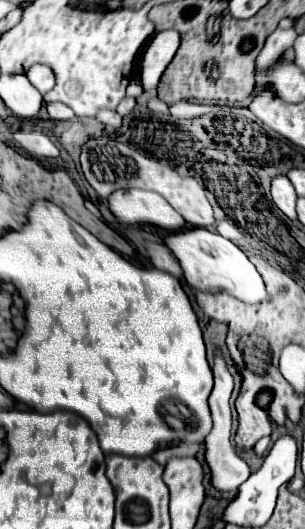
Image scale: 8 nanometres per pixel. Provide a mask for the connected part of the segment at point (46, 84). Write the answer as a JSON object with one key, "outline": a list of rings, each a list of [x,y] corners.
{"outline":[[[33,64],[27,70],[27,78],[41,94],[47,94],[55,86],[55,74],[45,64]]]}

